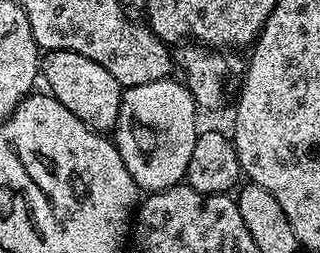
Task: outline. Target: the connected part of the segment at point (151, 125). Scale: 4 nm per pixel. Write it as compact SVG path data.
M179 79L146 82L146 86L123 89L114 143L137 189L151 194L172 188L184 180L198 135L196 114L198 107L195 98Z

